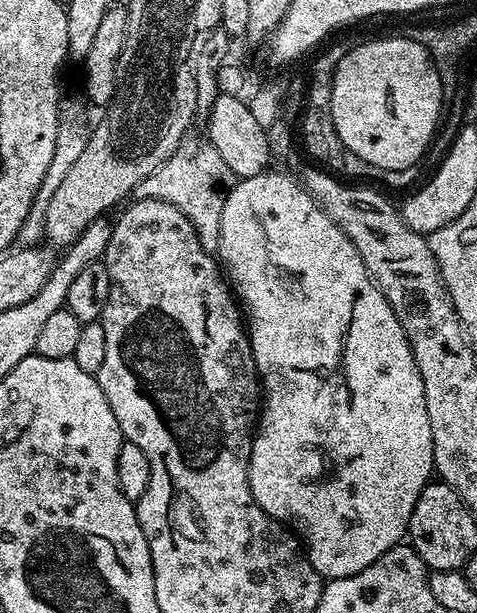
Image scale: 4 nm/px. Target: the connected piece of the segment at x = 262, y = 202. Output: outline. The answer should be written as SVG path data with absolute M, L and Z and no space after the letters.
M267 168L260 175L241 178L227 192L226 202L222 208L222 218L216 230L216 245L218 241L216 257L220 262L221 268L224 270L225 276L228 278L229 284L232 286L232 292L235 298L240 302L241 308L248 318L248 336L250 338L250 346L252 347L252 355L254 356L254 365L258 369L260 378L260 416L256 422L256 432L254 434L254 442L252 443L252 451L250 452L250 490L258 506L268 516L282 522L283 525L289 527L297 534L304 546L306 557L312 563L312 567L316 572L323 579L335 581L336 579L344 579L348 575L356 575L360 571L364 571L364 567L372 567L372 563L376 563L376 559L380 559L380 555L384 555L384 551L403 544L410 527L410 520L412 519L412 507L416 507L416 499L420 499L420 491L424 491L424 487L430 484L432 478L435 476L432 423L428 423L428 403L424 403L424 379L416 367L416 359L412 355L412 347L404 335L404 327L400 327L400 319L396 319L396 315L392 311L388 299L382 294L381 289L374 284L374 280L371 279L369 271L366 270L362 262L362 256L356 251L356 247L348 239L348 235L344 235L342 228L323 209L318 208L318 204L310 198L310 193L307 191L306 186L302 184L301 180L297 176L293 177L290 173L281 173L280 170L274 168Z

